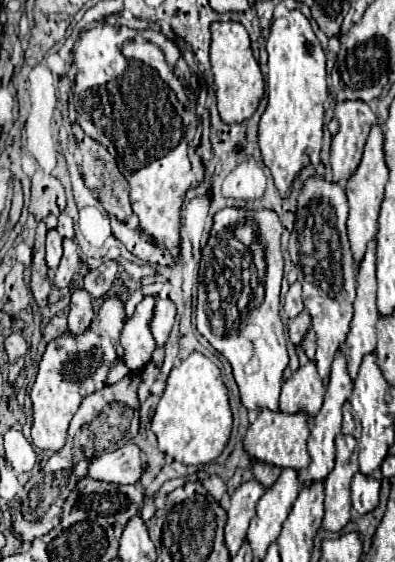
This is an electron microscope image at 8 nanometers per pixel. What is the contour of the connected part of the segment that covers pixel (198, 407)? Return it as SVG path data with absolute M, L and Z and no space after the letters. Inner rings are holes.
M191 352L189 358L171 370L165 392L151 420L151 430L157 436L159 450L187 466L207 464L219 458L227 446L231 426L233 418L227 388L223 386L219 368L201 352Z

